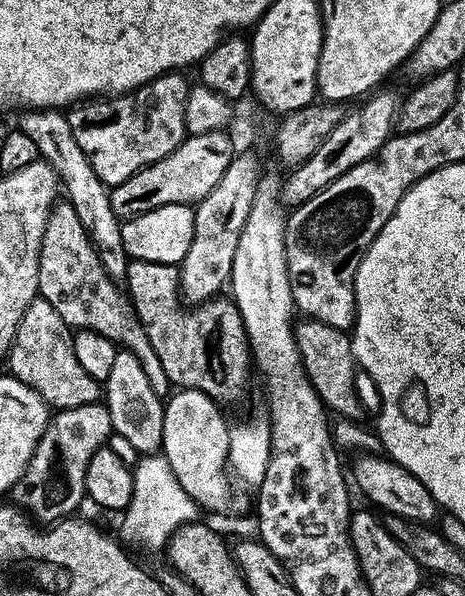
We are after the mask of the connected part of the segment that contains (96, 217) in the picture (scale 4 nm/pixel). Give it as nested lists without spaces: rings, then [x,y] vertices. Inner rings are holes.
[[[31,109],[21,114],[23,115],[17,123],[18,130],[24,132],[31,138],[31,141],[35,142],[38,156],[44,162],[51,164],[64,190],[66,187],[68,193],[66,196],[100,253],[105,272],[111,277],[113,283],[124,284],[129,276],[131,261],[124,248],[123,225],[113,211],[110,190],[99,181],[98,175],[91,169],[90,162],[80,149],[79,143],[75,141],[73,126],[69,123],[68,116],[55,109]]]

